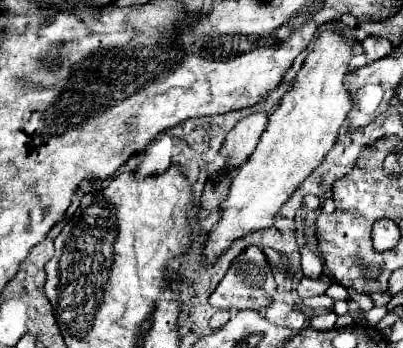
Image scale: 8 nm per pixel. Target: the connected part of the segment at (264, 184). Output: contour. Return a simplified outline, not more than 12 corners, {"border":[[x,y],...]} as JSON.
{"border":[[329,29],[231,179],[207,267],[325,159],[361,45]]}

